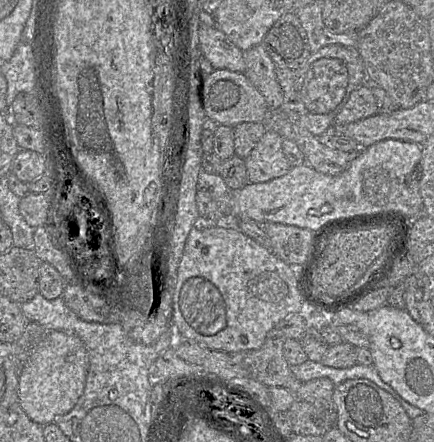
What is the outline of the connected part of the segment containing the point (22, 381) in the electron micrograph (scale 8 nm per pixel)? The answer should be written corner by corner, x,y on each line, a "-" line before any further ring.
49,331
32,350
21,372
18,384
18,403
36,423
47,425
56,416
67,414
82,395
89,369
88,351
74,333

